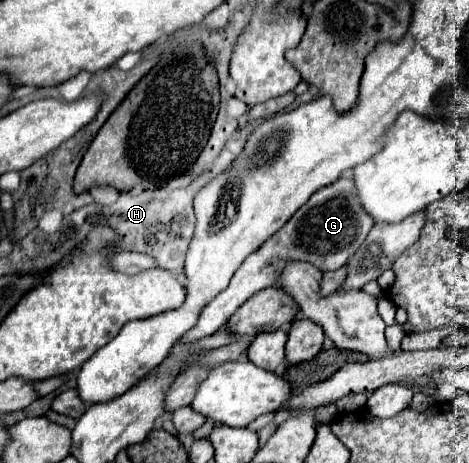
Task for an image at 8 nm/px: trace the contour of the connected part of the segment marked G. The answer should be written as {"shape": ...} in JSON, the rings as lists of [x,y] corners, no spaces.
{"shape":[[[340,177],[336,183],[320,189],[310,197],[310,201],[304,207],[300,207],[292,215],[292,219],[274,237],[270,237],[258,251],[254,251],[242,263],[242,267],[234,273],[230,285],[202,309],[196,327],[192,327],[180,339],[180,343],[198,341],[202,337],[216,333],[244,301],[248,301],[254,293],[278,283],[280,263],[284,263],[284,259],[306,261],[322,271],[334,271],[336,267],[342,267],[364,243],[372,225],[372,217],[368,217],[368,213],[362,211],[360,201],[356,199],[356,187],[352,187],[352,177]]]}

